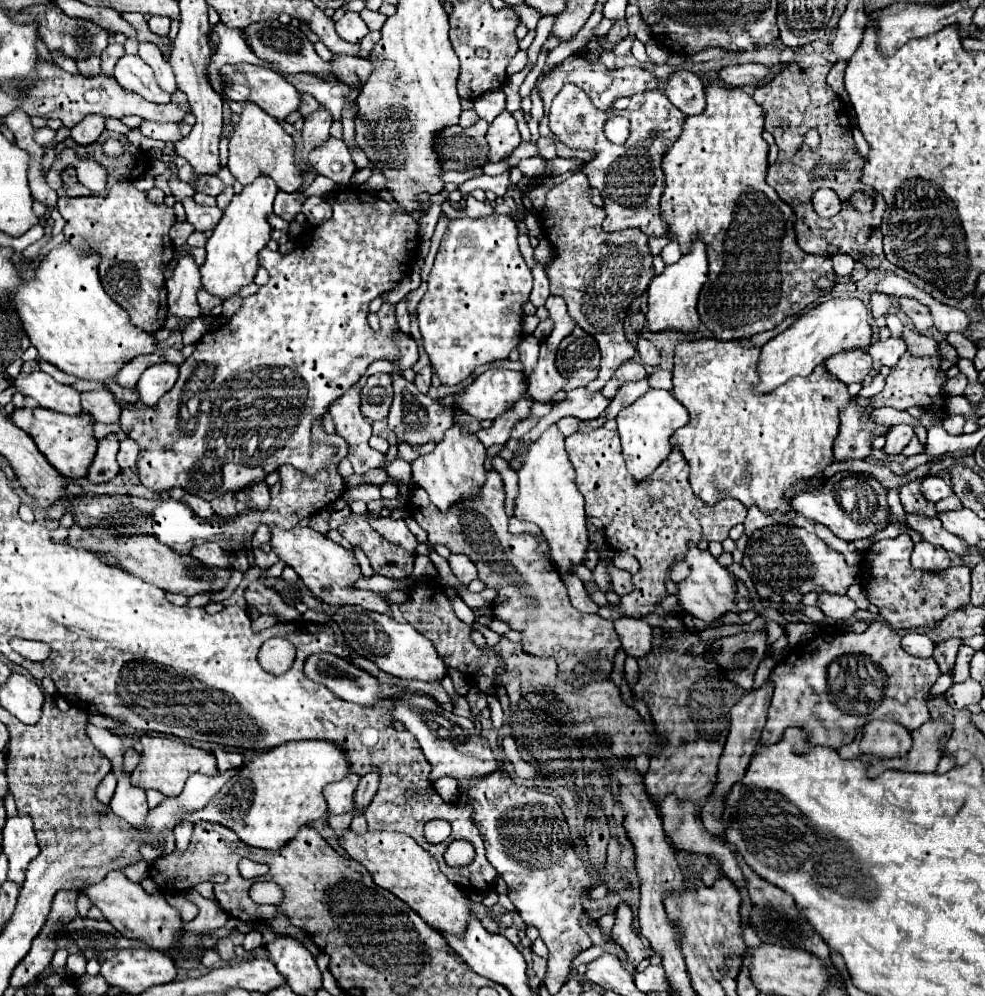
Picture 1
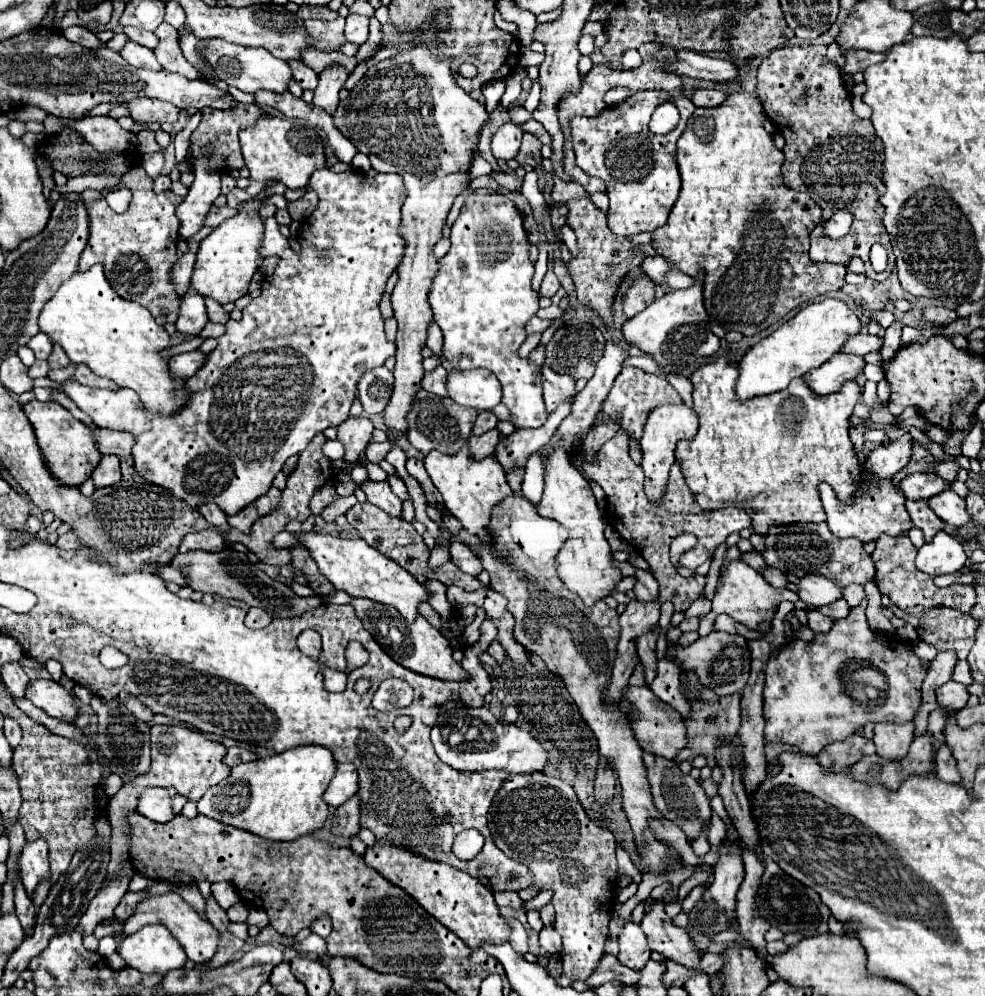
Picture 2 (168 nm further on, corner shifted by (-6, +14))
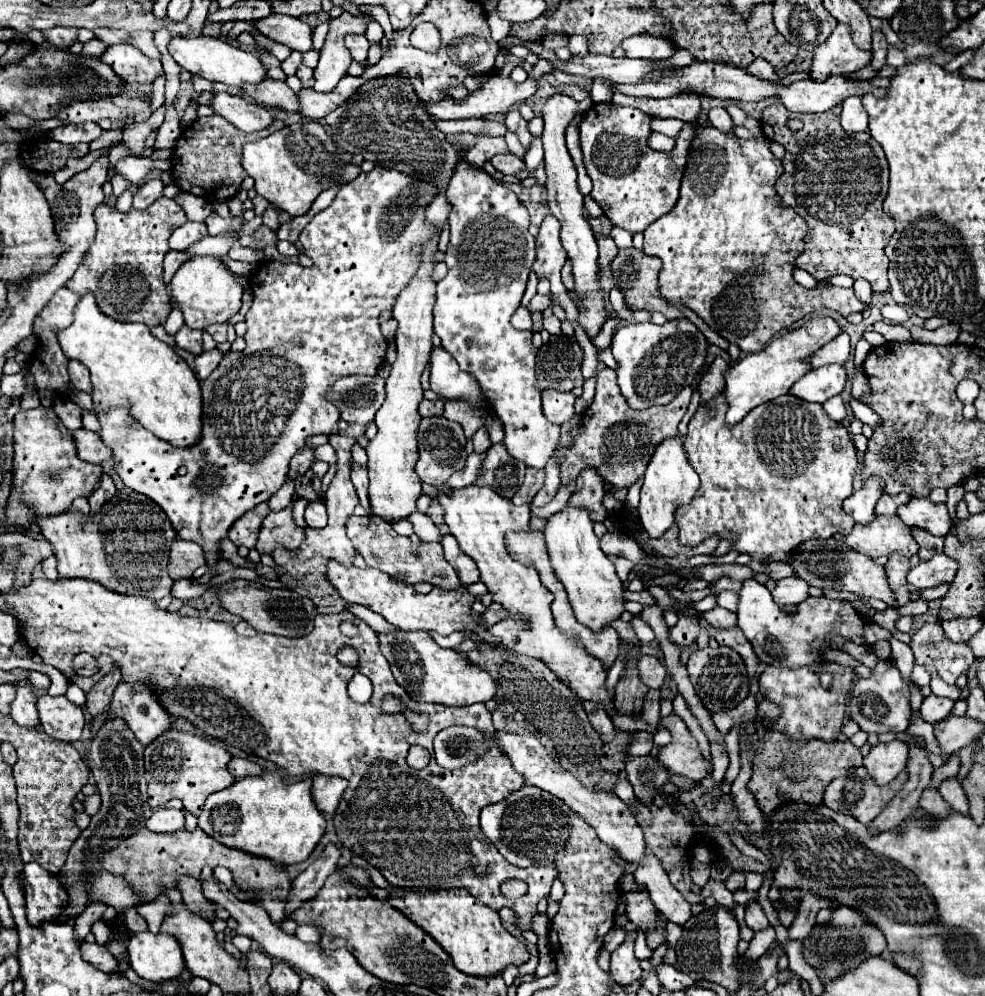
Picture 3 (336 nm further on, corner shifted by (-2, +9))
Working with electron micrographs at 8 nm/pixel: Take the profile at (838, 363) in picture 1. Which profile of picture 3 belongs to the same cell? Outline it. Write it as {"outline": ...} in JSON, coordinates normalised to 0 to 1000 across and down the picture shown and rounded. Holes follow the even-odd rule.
{"outline":[[[842,365],[827,371],[821,371],[813,382],[807,384],[807,388],[801,392],[805,398],[817,402],[817,404],[840,404],[842,400],[856,394],[860,386],[860,371],[858,367]]]}

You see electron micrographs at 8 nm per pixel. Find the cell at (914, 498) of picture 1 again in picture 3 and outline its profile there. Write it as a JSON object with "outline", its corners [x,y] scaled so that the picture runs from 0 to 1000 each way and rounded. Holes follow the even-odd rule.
{"outline":[[[927,532],[927,540],[933,546],[933,560],[943,562],[947,556],[957,554],[957,540],[947,538],[941,532]]]}

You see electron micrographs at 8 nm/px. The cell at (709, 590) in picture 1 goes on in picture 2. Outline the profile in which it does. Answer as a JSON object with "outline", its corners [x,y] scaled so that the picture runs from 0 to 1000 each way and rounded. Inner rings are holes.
{"outline":[[[752,561],[750,563],[744,563],[738,573],[732,577],[734,585],[730,589],[730,593],[726,595],[724,599],[724,609],[722,613],[711,623],[709,636],[711,640],[718,639],[723,634],[724,623],[728,617],[732,615],[738,615],[742,617],[744,621],[748,621],[750,626],[754,626],[756,630],[764,632],[764,634],[771,634],[771,636],[783,636],[783,623],[787,619],[787,613],[789,613],[789,607],[795,603],[807,604],[810,601],[810,597],[798,590],[783,589],[764,569],[760,569],[758,565],[754,565]],[[773,626],[781,626],[779,632],[771,632]]]}

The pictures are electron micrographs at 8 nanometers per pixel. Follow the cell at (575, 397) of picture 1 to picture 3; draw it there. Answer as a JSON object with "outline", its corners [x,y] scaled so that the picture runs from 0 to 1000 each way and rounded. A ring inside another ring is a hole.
{"outline":[[[507,444],[494,452],[482,486],[501,488],[509,498],[519,500],[531,486],[533,472],[533,464],[525,464],[523,460],[519,460],[517,454],[513,452],[513,446]]]}

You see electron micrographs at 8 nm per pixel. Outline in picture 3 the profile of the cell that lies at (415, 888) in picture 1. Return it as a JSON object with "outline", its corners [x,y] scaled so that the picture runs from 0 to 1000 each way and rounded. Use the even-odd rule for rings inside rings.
{"outline":[[[399,890],[393,906],[399,912],[407,914],[423,930],[434,934],[456,956],[460,968],[472,978],[478,980],[509,978],[513,970],[517,968],[529,970],[531,966],[537,964],[537,956],[533,954],[533,950],[511,932],[505,914],[480,902],[472,892],[407,894]]]}

